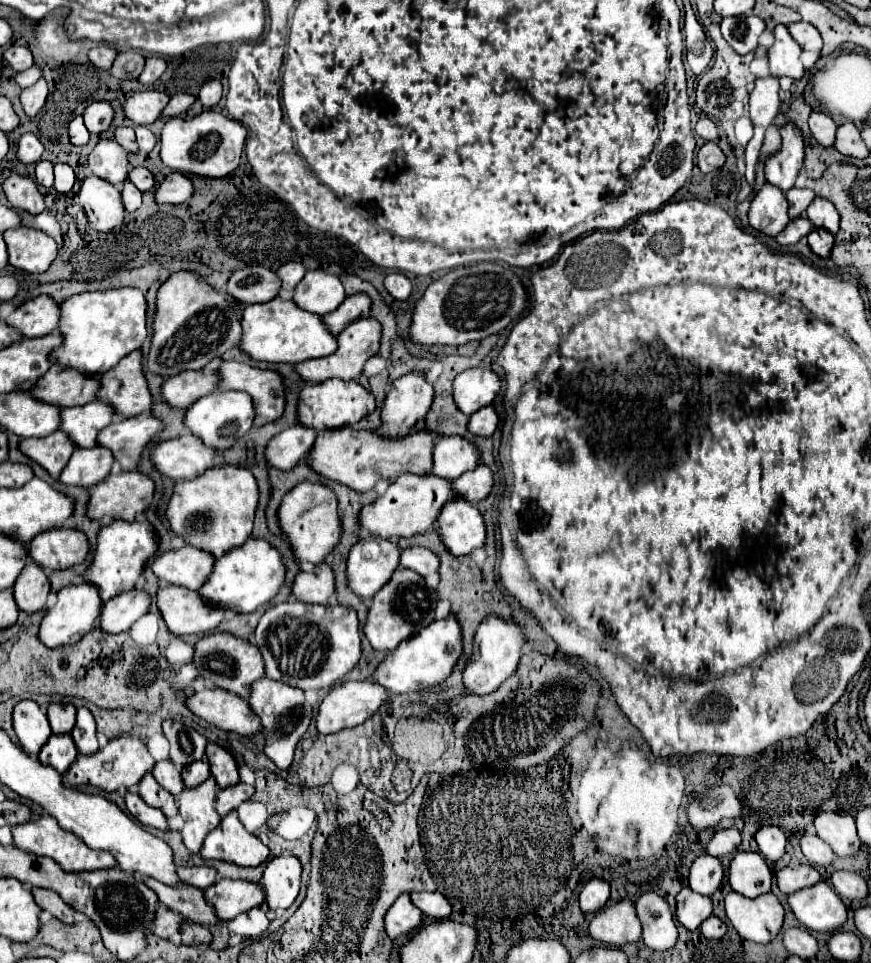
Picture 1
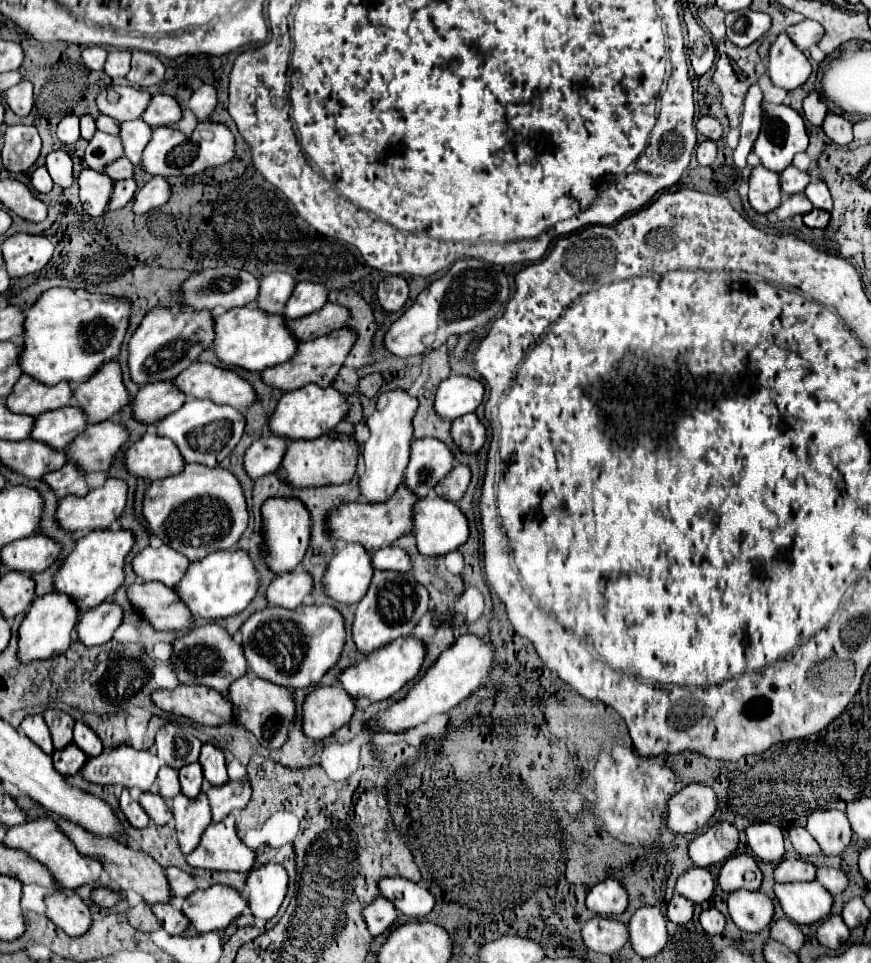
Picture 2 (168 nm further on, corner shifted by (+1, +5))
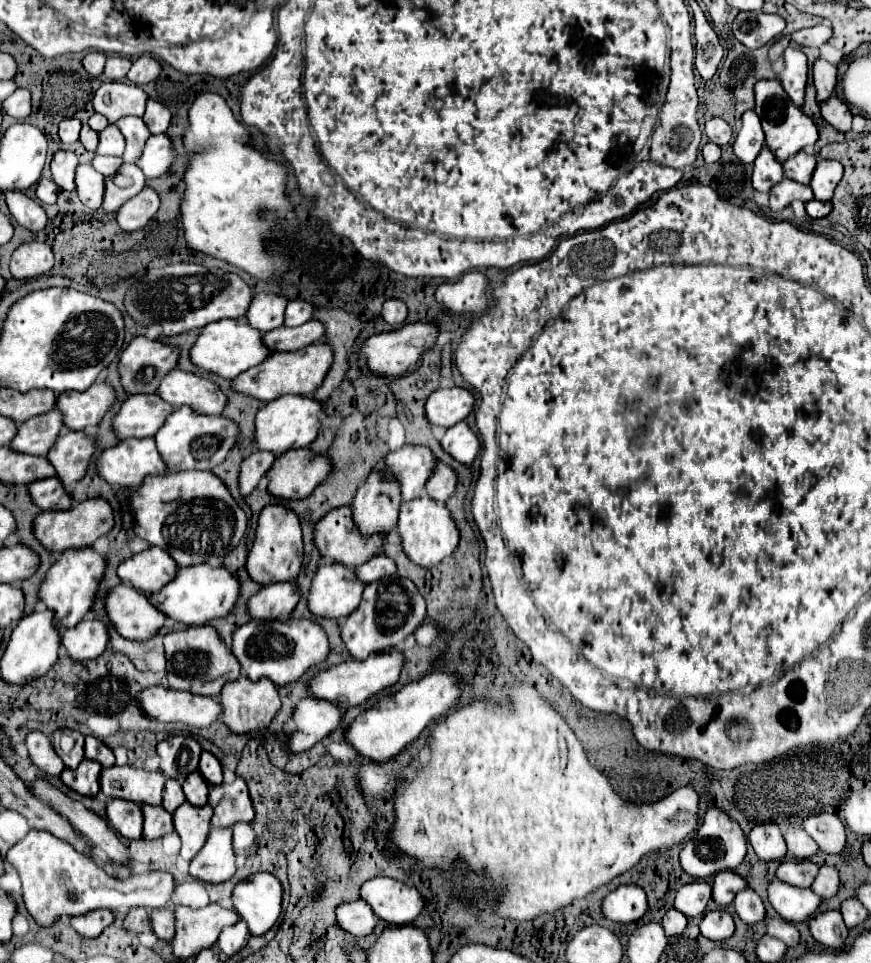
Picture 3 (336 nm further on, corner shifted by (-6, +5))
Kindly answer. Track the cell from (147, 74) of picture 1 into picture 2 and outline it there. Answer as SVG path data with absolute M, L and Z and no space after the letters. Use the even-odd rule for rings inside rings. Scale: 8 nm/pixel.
M133 51L131 59L131 69L127 73L127 81L137 87L151 87L157 85L163 79L165 65L149 53L143 51Z

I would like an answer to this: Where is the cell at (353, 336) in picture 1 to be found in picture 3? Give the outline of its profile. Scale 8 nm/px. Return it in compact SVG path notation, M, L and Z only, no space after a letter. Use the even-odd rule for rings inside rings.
M320 341L316 345L308 345L300 351L272 353L264 363L244 371L232 383L234 383L236 391L250 395L254 399L260 399L260 401L272 401L272 399L288 395L288 393L312 397L316 393L316 389L322 385L324 375L328 375L330 367L332 367L332 349L324 341Z

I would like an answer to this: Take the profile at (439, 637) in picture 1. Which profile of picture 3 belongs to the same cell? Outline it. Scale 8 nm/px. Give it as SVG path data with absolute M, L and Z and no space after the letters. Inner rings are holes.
M388 649L388 651L382 651L382 653L370 655L364 661L352 659L352 661L336 665L336 667L330 667L326 671L320 671L310 681L310 691L312 691L312 697L328 699L332 703L338 703L344 709L354 707L354 705L362 705L364 701L368 701L378 691L396 685L396 681L400 679L400 671L402 671L404 663L406 663L406 657L398 649Z

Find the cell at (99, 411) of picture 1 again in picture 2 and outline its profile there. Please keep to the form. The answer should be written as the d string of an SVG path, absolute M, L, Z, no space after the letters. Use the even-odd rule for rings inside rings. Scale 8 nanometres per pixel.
M67 405L37 415L29 437L49 445L55 451L61 451L61 447L65 447L65 443L69 443L69 439L73 439L73 435L79 435L85 427L85 415L81 415L77 407Z

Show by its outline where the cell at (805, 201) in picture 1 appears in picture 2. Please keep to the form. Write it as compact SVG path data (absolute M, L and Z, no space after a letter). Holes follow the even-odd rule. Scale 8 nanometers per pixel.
M789 165L785 171L779 173L779 177L781 177L781 191L783 191L783 195L803 193L805 187L809 185L809 181L811 181L811 177L805 171L797 169L795 165Z

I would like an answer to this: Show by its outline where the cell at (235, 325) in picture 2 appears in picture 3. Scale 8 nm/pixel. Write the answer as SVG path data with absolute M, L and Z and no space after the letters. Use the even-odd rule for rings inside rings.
M220 319L206 325L206 329L200 333L198 341L192 347L190 357L200 369L214 371L226 379L234 379L250 367L260 365L268 355L272 355L272 351L264 351L264 343L260 343L262 337L264 335L260 335L260 331L252 331L252 327L248 327L246 319Z

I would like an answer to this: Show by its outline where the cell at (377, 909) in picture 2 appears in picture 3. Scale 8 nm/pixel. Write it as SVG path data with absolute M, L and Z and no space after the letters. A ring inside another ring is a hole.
M362 899L340 905L336 909L336 921L340 927L344 927L344 931L356 937L366 937L376 927L376 915L372 915L372 909L368 909L368 903Z

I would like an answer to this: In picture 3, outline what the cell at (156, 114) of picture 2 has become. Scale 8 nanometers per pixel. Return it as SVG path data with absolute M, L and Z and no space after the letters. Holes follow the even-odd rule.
M150 99L148 101L148 105L146 105L146 113L144 113L144 123L148 125L148 129L154 133L154 135L158 135L158 133L164 133L166 129L168 129L168 125L170 125L170 111L162 105L162 103L156 103L154 99Z

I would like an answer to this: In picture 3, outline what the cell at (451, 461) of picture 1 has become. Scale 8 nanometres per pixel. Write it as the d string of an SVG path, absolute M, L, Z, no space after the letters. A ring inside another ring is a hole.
M404 445L402 449L388 453L384 465L402 483L402 499L412 501L422 497L424 483L428 483L436 467L436 457L424 445Z

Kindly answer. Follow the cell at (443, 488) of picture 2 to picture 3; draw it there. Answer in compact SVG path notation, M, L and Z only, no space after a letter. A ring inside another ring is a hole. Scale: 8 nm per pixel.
M438 463L434 469L434 475L426 483L426 495L434 499L436 503L446 503L456 491L458 485L458 475L450 465Z

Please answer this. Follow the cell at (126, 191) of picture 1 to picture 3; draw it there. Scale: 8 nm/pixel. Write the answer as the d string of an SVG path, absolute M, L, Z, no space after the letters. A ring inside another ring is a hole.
M124 163L114 177L106 179L106 193L102 209L118 211L128 199L146 187L146 177L138 165Z

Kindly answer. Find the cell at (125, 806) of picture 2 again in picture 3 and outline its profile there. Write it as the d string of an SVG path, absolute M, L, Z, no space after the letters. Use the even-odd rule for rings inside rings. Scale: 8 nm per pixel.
M110 799L106 805L108 821L114 825L116 831L120 831L128 839L140 839L142 837L142 805L128 803L124 799Z

